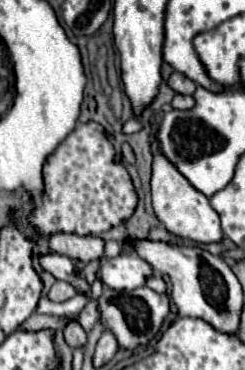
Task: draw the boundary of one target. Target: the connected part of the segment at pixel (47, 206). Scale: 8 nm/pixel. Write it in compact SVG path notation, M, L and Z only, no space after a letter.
M88 121L88 123L80 123L48 157L44 165L44 195L36 205L34 213L26 217L26 227L30 231L36 229L40 237L48 237L56 231L76 233L76 235L100 235L130 219L136 205L138 205L138 195L134 191L132 179L126 167L116 161L114 145L106 139L104 127L96 121Z

